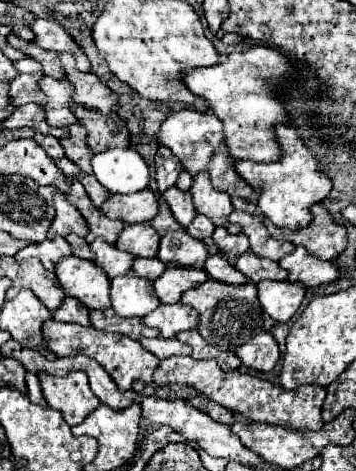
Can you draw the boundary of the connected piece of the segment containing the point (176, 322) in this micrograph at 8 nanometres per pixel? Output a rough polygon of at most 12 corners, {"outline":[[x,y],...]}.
{"outline":[[160,304],[142,322],[164,338],[198,326],[198,312]]}

